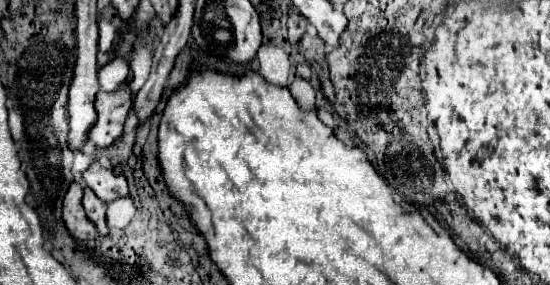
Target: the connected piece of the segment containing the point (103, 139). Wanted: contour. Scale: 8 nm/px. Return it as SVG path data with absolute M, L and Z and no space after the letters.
M127 83L119 85L111 93L101 91L95 99L95 109L97 109L99 119L93 125L93 129L89 131L89 141L97 143L97 147L101 147L101 149L113 145L123 133L127 113L133 107L133 99L135 99L135 95L131 93Z

